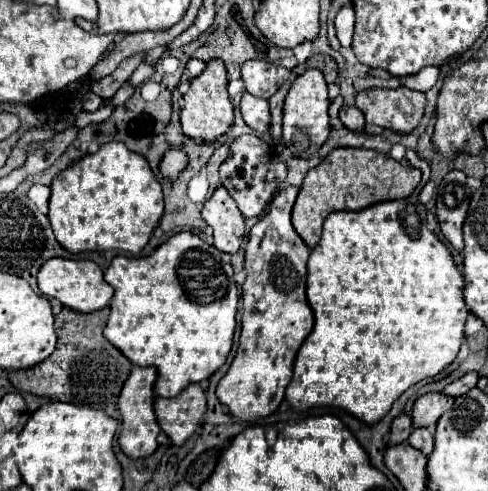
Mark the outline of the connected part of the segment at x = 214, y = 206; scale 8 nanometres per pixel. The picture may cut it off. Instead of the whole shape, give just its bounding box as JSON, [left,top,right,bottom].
[201,186,245,254]

